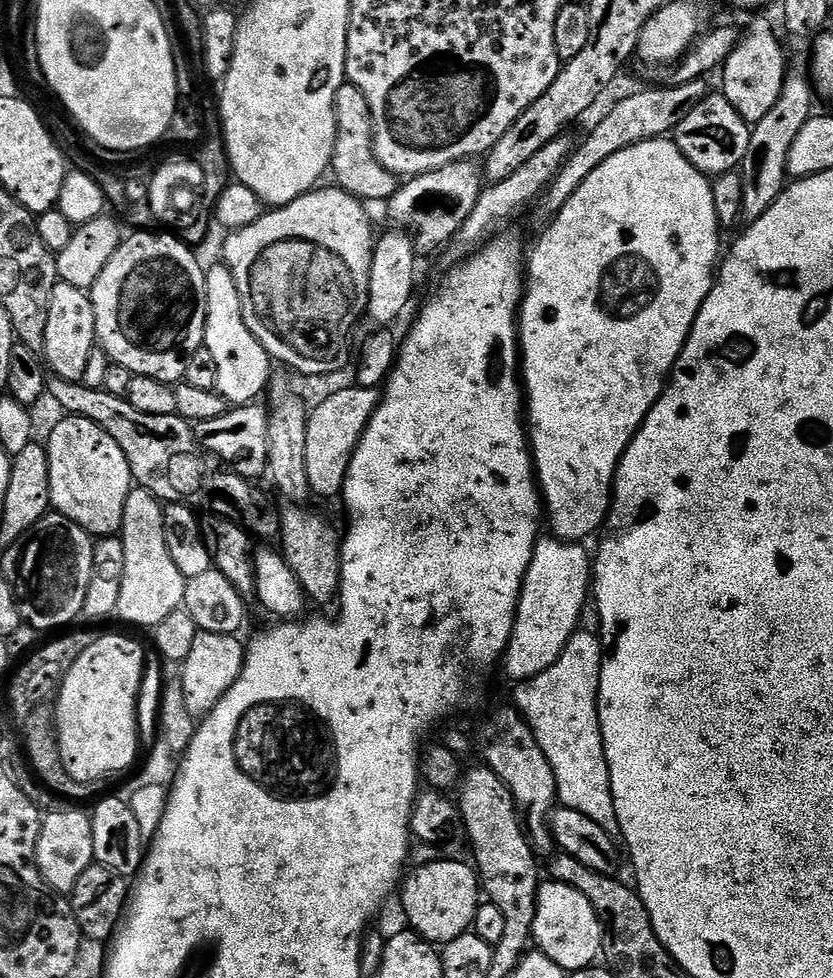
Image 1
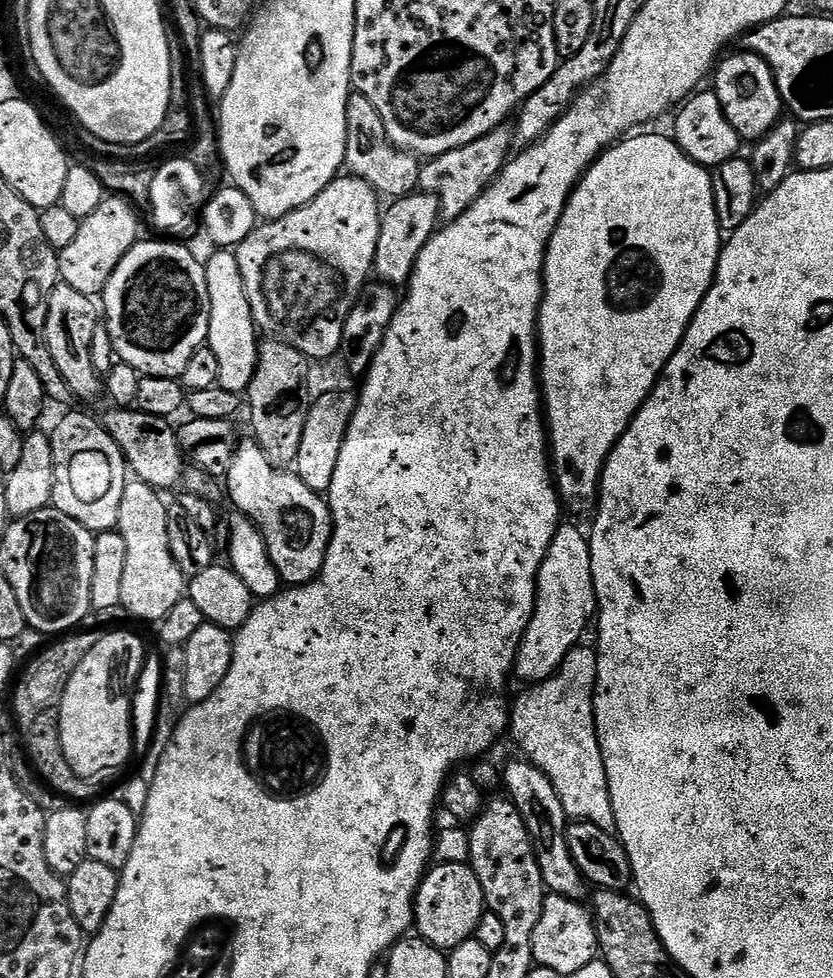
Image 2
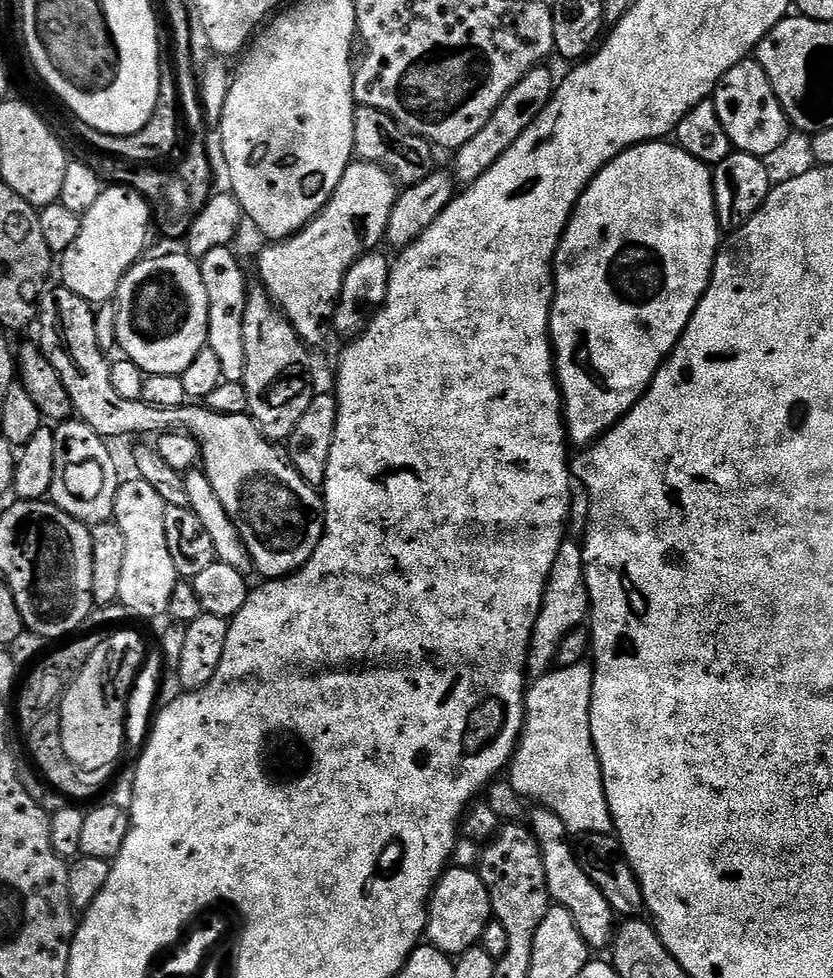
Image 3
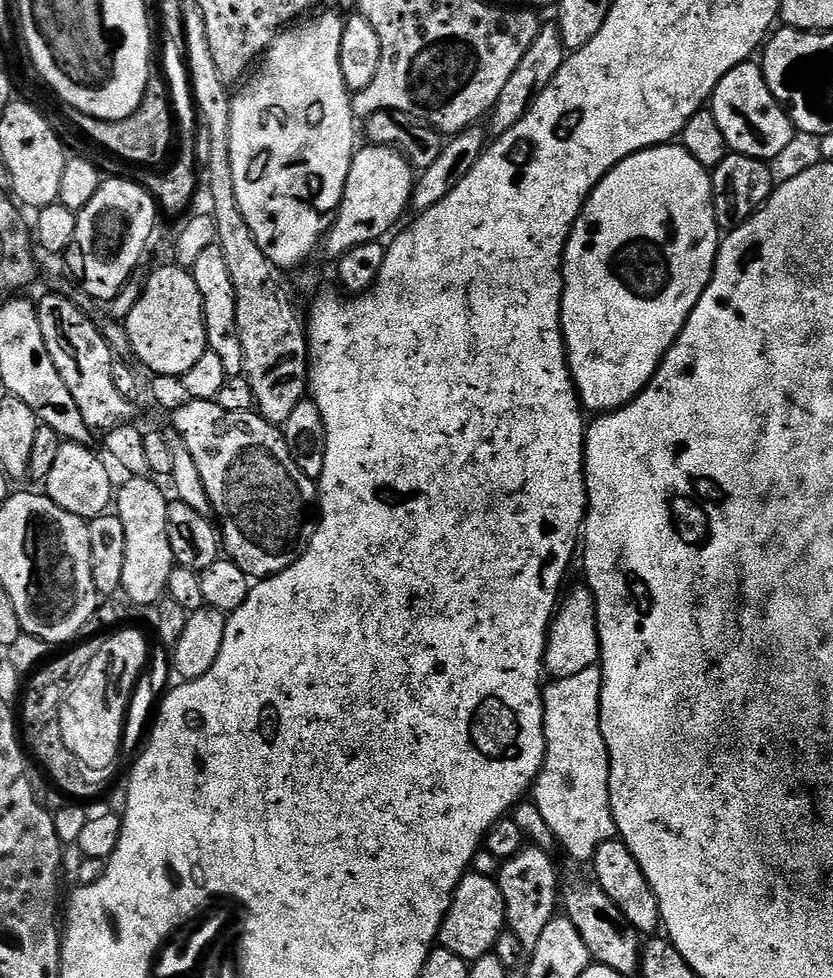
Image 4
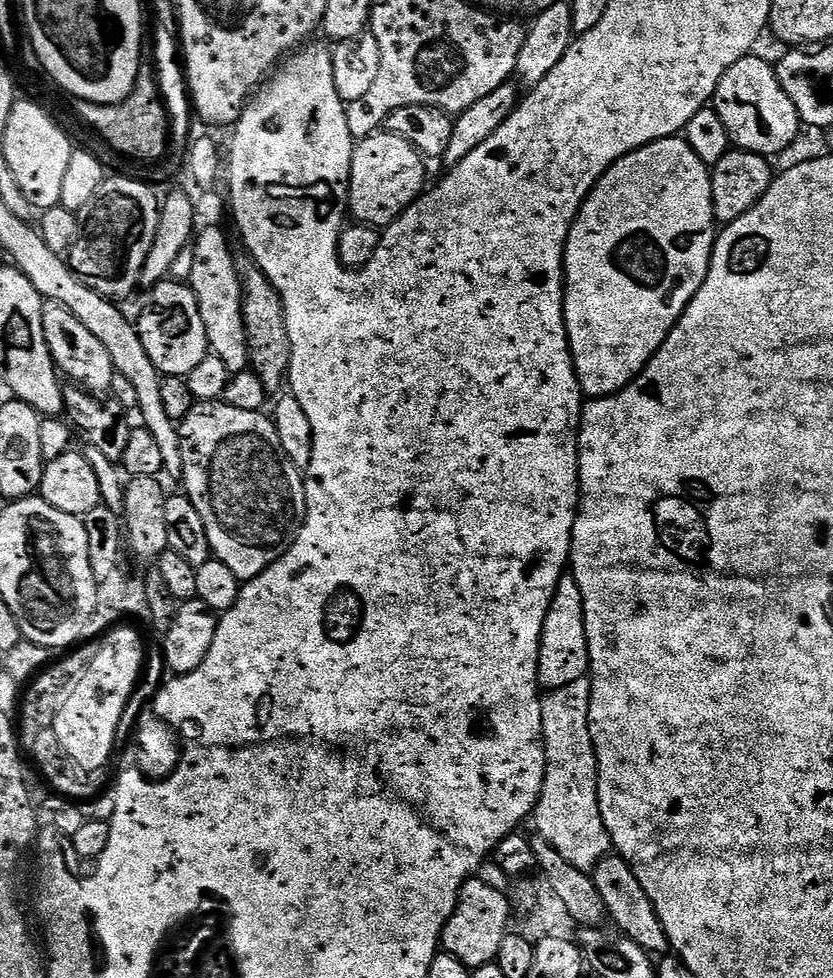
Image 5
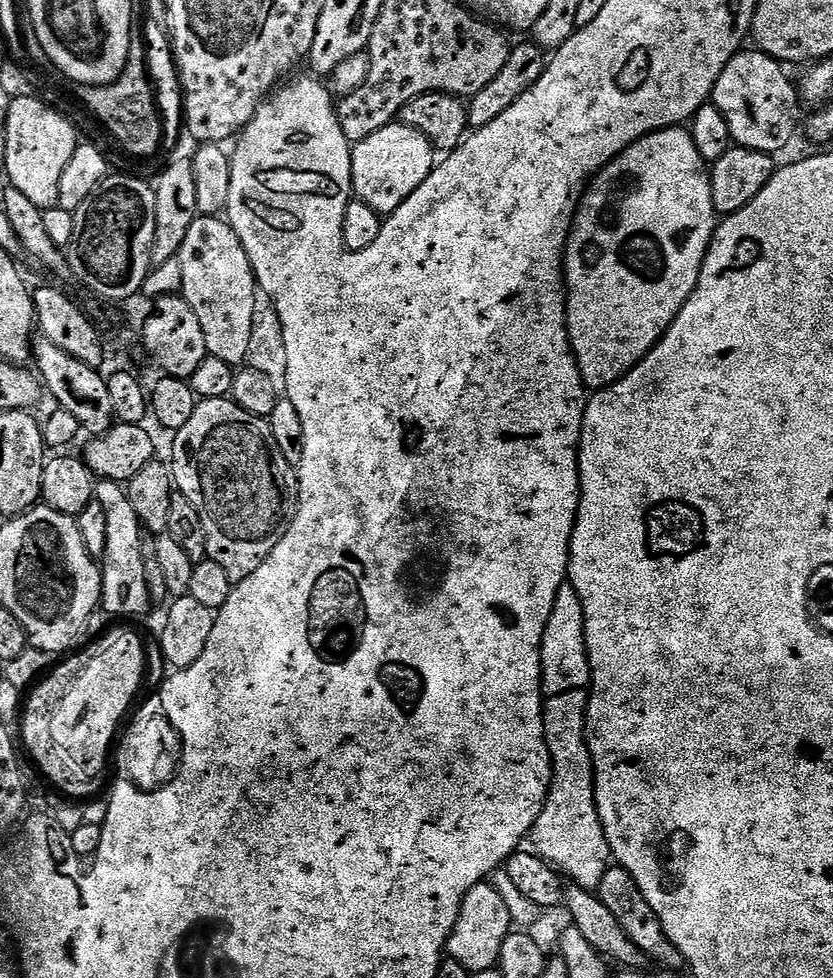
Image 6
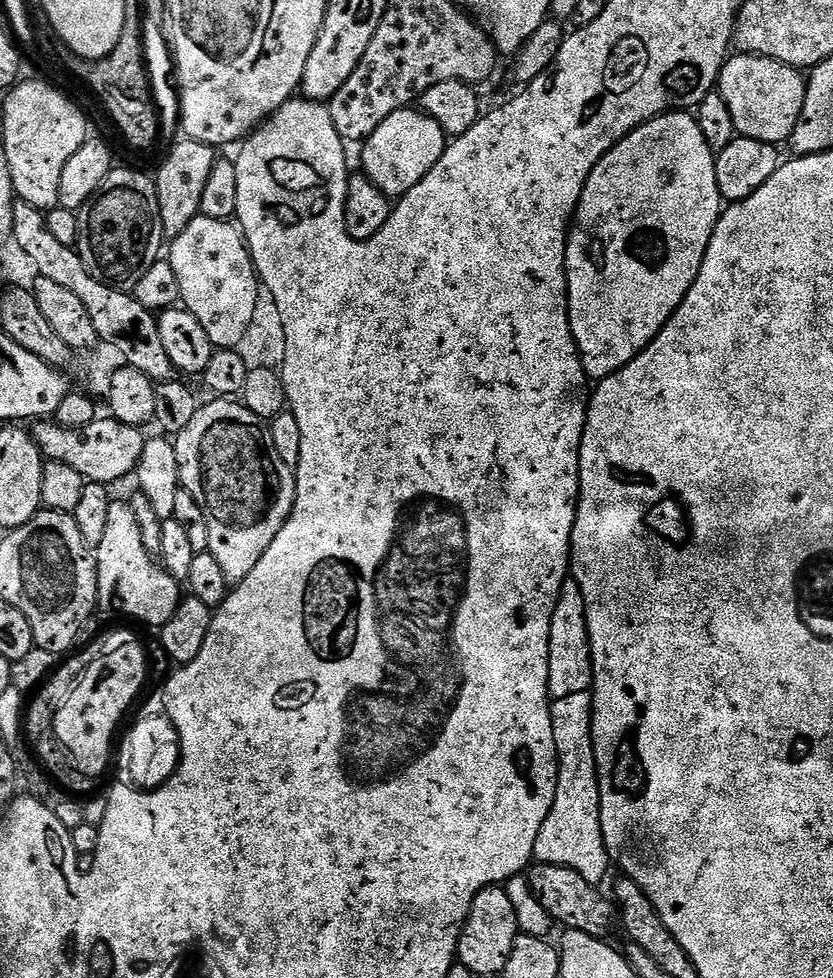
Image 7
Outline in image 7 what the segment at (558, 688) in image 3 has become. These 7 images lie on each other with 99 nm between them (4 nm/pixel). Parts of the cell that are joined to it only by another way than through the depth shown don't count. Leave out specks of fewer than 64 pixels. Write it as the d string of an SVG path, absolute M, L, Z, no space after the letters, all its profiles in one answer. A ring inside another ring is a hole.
M591 691L582 694L570 694L566 698L552 700L550 707L552 725L554 726L554 746L557 756L560 757L558 786L554 794L554 806L550 806L550 814L546 818L546 822L542 822L542 830L538 830L535 859L542 864L566 866L570 870L582 874L582 878L586 878L586 882L600 886L603 885L603 880L608 876L610 857L604 845L602 818L600 817L600 779L594 758L594 746L592 745Z

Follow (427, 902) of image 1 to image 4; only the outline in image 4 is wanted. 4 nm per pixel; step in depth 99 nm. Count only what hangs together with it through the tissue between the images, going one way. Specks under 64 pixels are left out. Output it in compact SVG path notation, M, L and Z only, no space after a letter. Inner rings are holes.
M469 871L458 882L456 892L452 896L448 913L440 927L439 947L450 950L450 954L458 954L458 958L471 962L489 955L495 949L498 938L505 931L504 903L495 879Z

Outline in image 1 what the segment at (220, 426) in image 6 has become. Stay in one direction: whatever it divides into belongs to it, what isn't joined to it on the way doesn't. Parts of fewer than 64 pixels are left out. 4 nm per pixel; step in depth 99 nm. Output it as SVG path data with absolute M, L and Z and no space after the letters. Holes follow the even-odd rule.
M288 504L287 506L284 506L284 509L281 507L278 513L280 515L280 535L278 537L278 543L280 543L280 545L278 545L278 548L279 548L279 551L282 553L286 563L288 563L289 566L291 566L291 568L294 570L294 574L298 578L298 582L300 583L301 586L303 586L305 597L307 597L307 599L311 601L311 603L313 600L313 602L316 604L335 605L337 603L338 597L340 594L340 566L339 566L339 563L337 563L338 556L337 556L337 553L334 551L334 544L332 548L332 532L330 529L328 529L327 522L324 521L323 518L320 517L319 514L316 513L314 509L312 509L312 506Z

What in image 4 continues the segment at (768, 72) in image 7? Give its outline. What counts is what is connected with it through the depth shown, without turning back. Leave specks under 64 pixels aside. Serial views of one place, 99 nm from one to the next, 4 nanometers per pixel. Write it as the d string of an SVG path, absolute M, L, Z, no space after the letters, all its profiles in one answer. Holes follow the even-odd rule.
M756 62L734 66L734 70L730 70L730 74L726 74L726 78L718 82L712 92L710 111L722 129L722 138L726 138L729 149L750 158L772 162L772 159L782 155L791 146L792 139L798 136L787 108L771 93L761 65Z

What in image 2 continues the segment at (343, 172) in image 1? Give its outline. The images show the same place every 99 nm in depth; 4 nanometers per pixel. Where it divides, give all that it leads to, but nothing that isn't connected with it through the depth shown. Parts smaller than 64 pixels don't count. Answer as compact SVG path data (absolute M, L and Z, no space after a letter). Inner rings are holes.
M359 94L349 95L346 106L346 158L344 159L347 175L357 176L359 180L370 185L381 197L400 200L403 196L410 196L419 189L421 167L421 157L415 156L412 152L403 152L401 148L390 142L390 134L386 134L386 126L382 122L378 110L374 110L370 98Z

